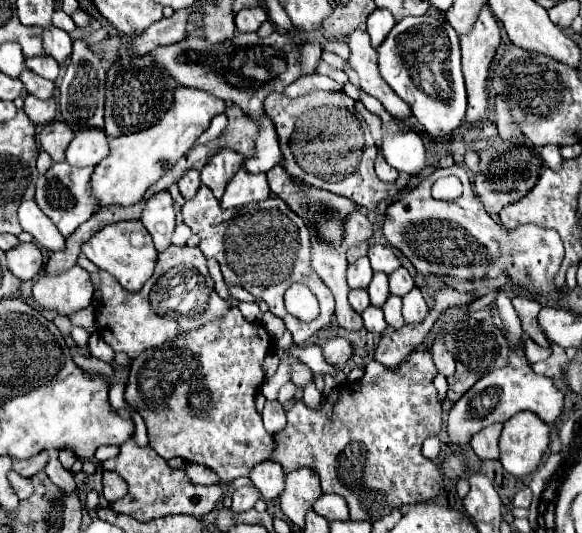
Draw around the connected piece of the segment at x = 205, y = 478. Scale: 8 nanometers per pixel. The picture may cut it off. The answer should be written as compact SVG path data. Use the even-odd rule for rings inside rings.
M187 464L185 474L187 474L187 478L191 478L191 482L203 484L203 486L219 482L219 476L213 470L209 470L207 466L201 466L201 464Z

